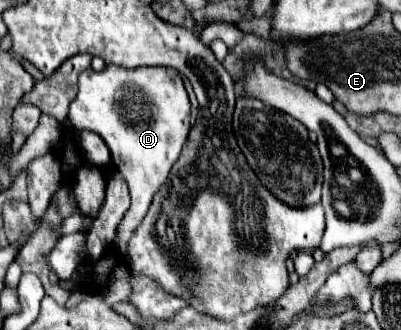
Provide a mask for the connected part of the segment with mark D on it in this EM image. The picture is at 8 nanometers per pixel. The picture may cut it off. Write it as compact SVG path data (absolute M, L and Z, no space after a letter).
M106 65L102 71L86 69L78 79L78 95L70 103L68 119L74 123L76 129L88 129L98 133L104 143L110 149L112 163L122 173L124 181L130 187L130 209L126 211L124 219L120 221L116 229L116 237L112 241L112 249L118 255L126 253L126 245L130 237L134 235L134 229L142 223L142 217L146 215L146 209L150 207L150 201L154 193L164 185L172 165L178 161L180 151L186 143L188 131L190 131L190 101L188 93L184 89L184 83L176 69L166 67L138 67L138 69L122 69L120 65Z

